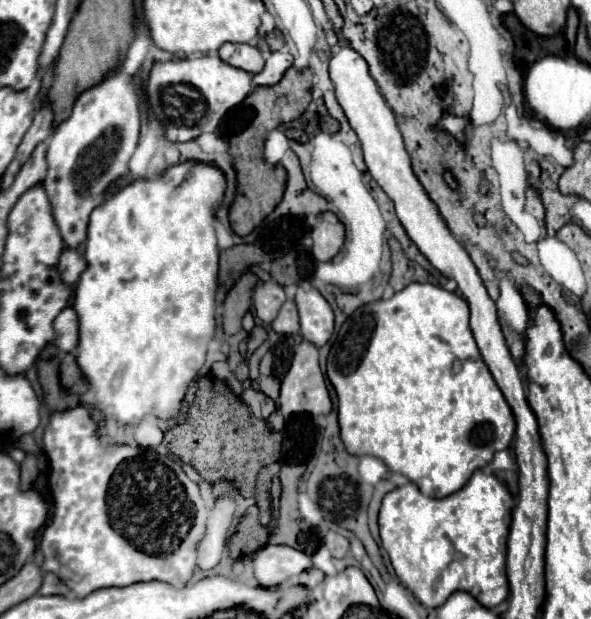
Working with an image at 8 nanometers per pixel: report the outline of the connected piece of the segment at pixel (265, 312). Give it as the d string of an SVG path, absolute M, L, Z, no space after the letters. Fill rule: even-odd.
M262 282L260 286L256 286L252 300L254 300L256 316L264 324L272 324L274 316L278 316L278 308L286 302L286 294L282 286L274 282Z

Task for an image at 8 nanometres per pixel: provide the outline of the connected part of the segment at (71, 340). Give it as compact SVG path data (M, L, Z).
M64 308L54 320L56 346L62 352L74 352L78 346L78 316L74 308Z

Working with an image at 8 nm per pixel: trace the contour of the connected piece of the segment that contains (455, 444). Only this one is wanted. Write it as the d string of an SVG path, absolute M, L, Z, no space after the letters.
M412 282L408 284L404 290L396 292L392 298L388 300L376 300L370 304L364 304L362 312L360 308L342 324L336 342L332 344L332 350L328 354L328 378L338 394L338 422L340 422L340 436L346 444L346 450L350 454L356 456L364 456L364 454L372 454L380 460L384 460L384 464L392 470L392 472L400 472L404 474L410 482L414 482L426 496L432 498L444 498L450 496L454 492L458 492L472 476L474 470L484 468L486 464L492 462L494 454L498 450L506 450L512 440L514 440L514 432L516 432L516 422L512 416L512 410L506 402L506 398L502 396L500 388L496 386L490 370L486 368L476 340L470 332L470 308L466 304L466 300L462 300L460 294L456 292L448 292L440 286L434 284L422 284L422 282Z

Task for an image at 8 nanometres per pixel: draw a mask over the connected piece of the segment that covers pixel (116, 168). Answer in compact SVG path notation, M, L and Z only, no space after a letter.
M114 70L102 80L102 84L88 88L76 98L72 114L60 122L54 134L46 140L48 174L44 178L44 188L66 246L80 246L86 238L90 212L100 206L106 188L126 176L128 160L138 144L138 134L140 100L134 82L122 70Z

